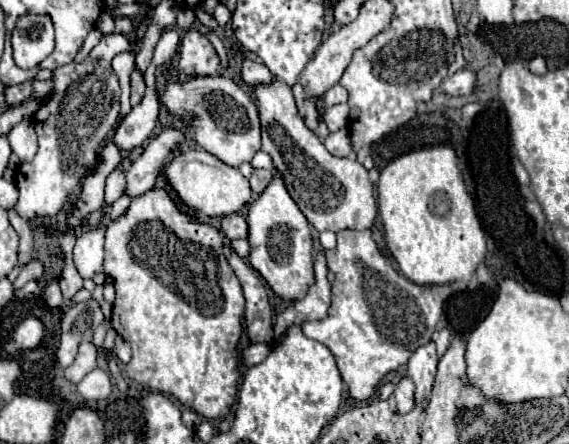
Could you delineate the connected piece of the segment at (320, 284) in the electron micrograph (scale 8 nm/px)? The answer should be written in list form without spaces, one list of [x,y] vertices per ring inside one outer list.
[[[321,248],[313,250],[313,270],[315,282],[305,292],[305,298],[291,302],[279,316],[273,326],[275,338],[279,340],[291,324],[301,324],[305,320],[321,320],[327,316],[327,308],[331,302],[331,286],[327,280],[327,264]]]

